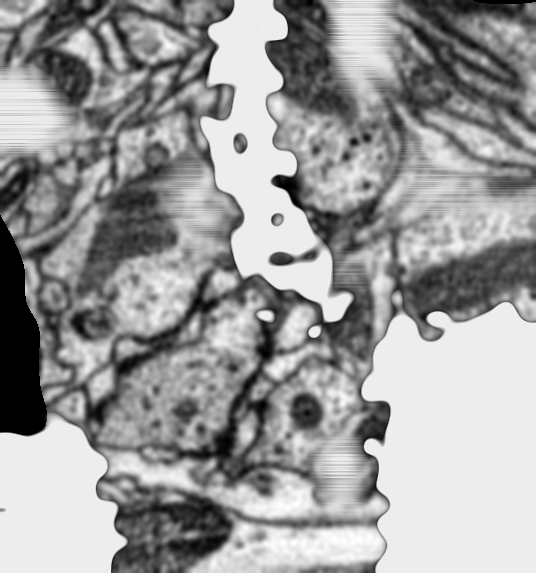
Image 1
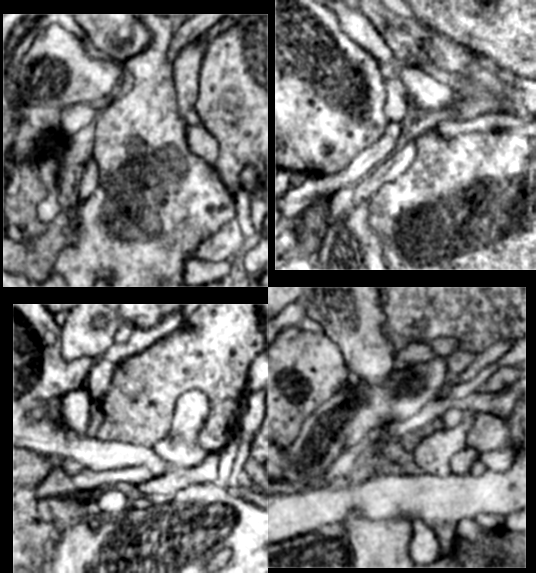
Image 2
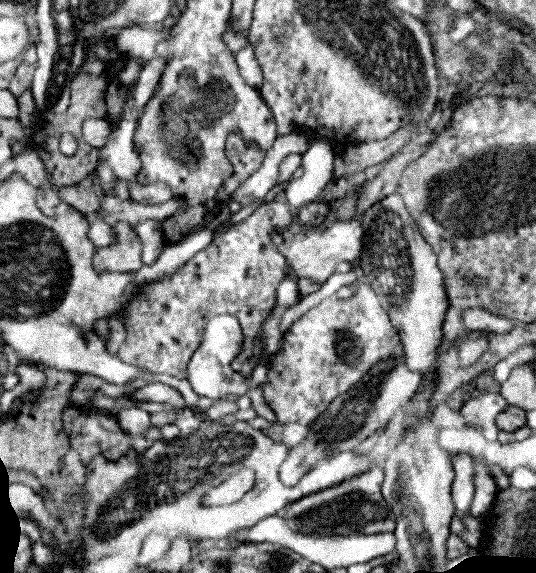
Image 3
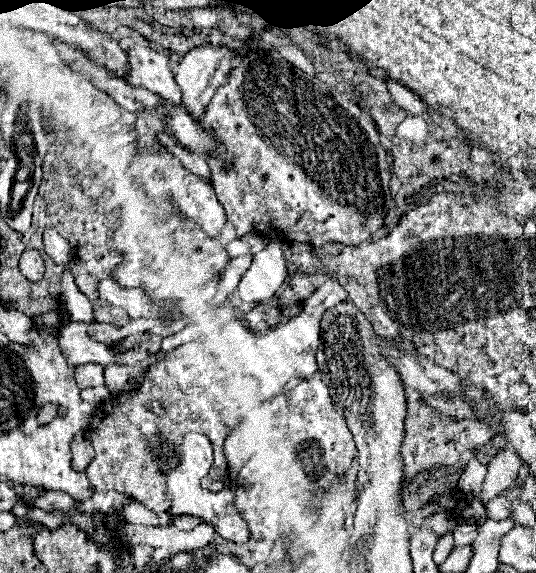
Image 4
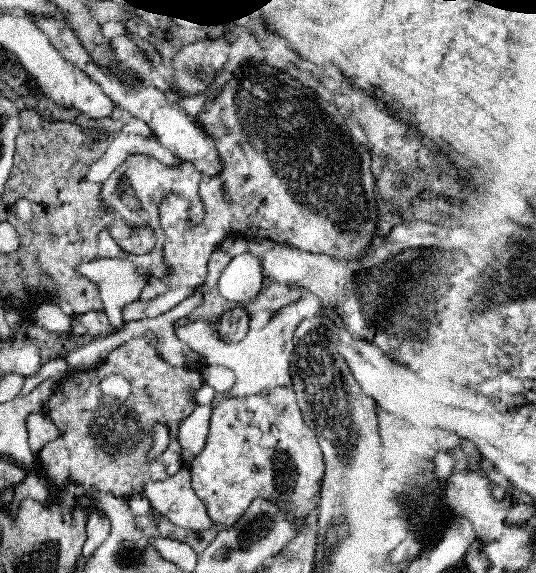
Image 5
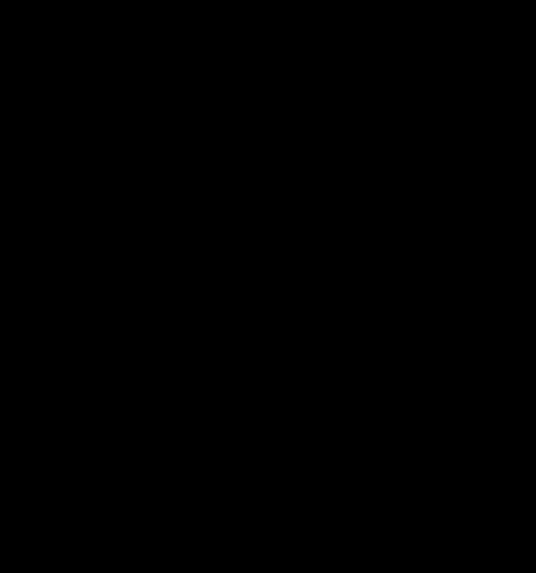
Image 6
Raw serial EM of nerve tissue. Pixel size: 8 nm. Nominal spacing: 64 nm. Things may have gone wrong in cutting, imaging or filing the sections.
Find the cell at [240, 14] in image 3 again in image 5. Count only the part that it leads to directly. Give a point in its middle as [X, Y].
[194, 70]

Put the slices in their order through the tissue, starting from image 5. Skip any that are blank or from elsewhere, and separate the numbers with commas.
5, 4, 3, 2, 1

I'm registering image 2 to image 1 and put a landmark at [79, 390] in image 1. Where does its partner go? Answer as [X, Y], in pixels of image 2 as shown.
[82, 391]

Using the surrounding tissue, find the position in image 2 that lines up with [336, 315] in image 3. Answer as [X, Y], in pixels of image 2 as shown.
[287, 361]

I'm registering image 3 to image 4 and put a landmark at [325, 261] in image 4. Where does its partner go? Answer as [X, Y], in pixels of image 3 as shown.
[373, 163]

